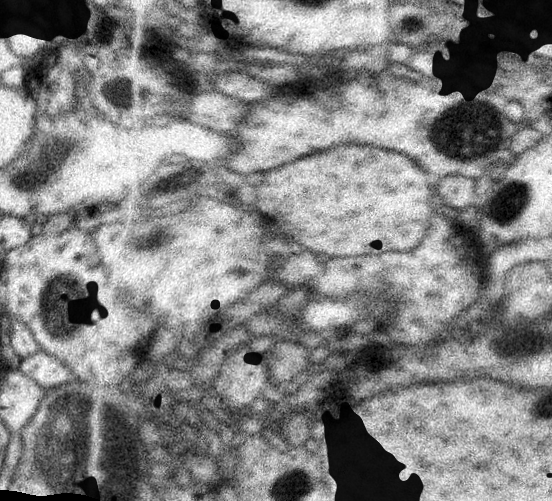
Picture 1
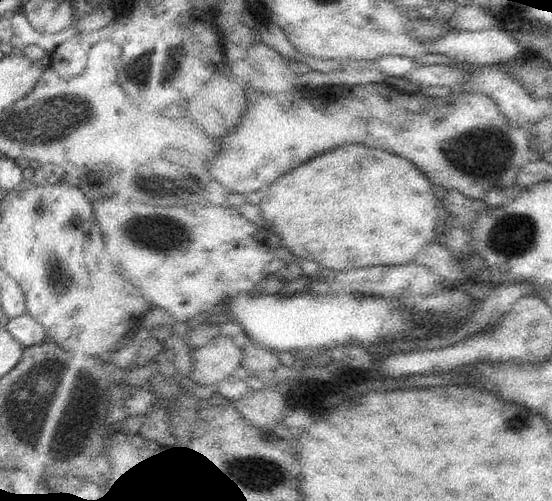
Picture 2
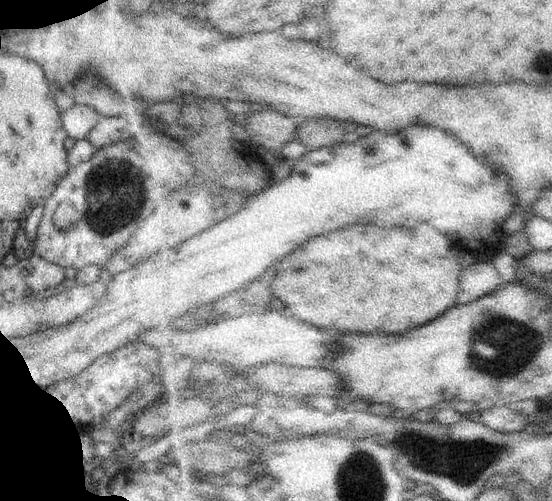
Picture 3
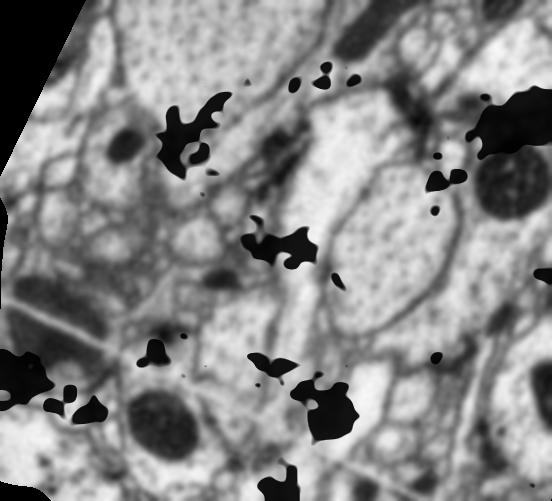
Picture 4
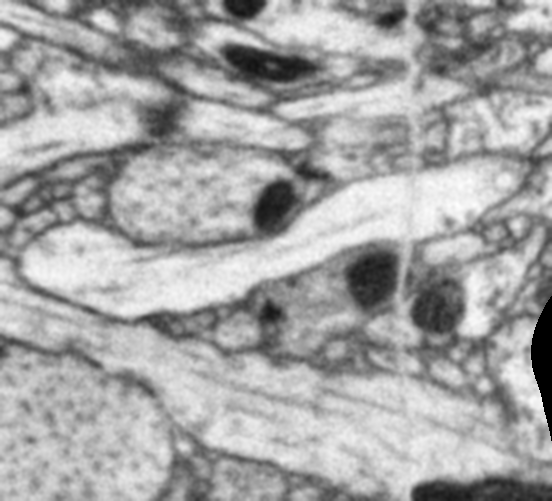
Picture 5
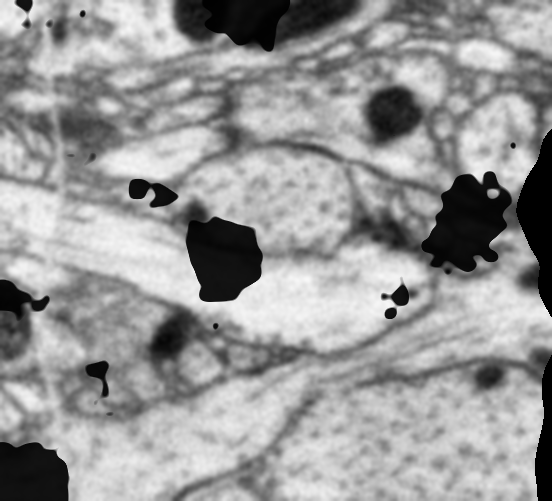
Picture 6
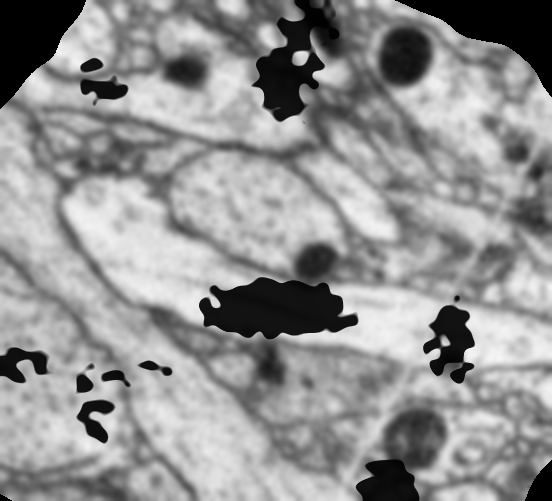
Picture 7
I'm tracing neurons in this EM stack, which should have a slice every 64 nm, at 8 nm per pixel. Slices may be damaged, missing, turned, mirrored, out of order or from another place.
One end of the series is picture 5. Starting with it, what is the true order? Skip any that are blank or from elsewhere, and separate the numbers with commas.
5, 7, 6, 3, 4, 1, 2

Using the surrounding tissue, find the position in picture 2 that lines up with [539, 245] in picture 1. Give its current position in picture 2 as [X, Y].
[546, 282]

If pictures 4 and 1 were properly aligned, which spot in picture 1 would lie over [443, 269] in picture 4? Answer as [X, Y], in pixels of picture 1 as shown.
[356, 150]

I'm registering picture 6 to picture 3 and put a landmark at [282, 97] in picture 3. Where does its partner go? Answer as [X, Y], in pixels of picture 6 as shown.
[220, 402]

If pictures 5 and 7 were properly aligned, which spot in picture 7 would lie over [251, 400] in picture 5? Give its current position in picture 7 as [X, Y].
[207, 429]

